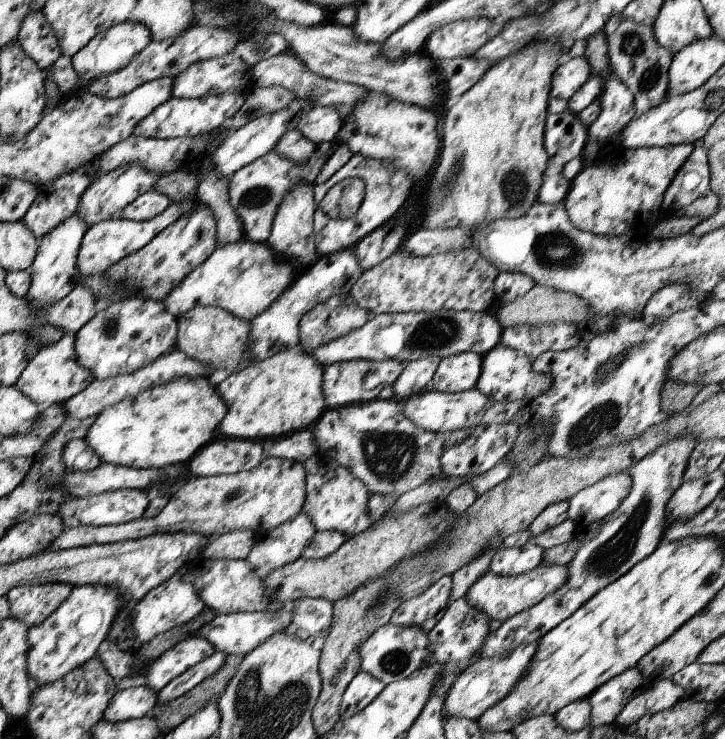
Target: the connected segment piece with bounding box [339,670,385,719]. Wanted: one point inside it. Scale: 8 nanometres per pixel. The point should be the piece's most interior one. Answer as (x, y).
(363, 688)

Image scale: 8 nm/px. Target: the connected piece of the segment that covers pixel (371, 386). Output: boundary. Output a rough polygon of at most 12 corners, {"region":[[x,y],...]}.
{"region":[[354,359],[324,369],[328,408],[374,401],[406,363]]}

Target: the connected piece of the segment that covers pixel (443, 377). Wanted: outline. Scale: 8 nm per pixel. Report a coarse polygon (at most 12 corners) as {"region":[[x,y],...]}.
{"region":[[466,351],[440,360],[434,390],[474,389],[483,355]]}

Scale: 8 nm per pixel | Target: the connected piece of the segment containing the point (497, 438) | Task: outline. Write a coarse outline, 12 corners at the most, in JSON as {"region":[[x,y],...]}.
{"region":[[519,426],[472,428],[439,458],[442,477],[482,474],[512,450]]}

